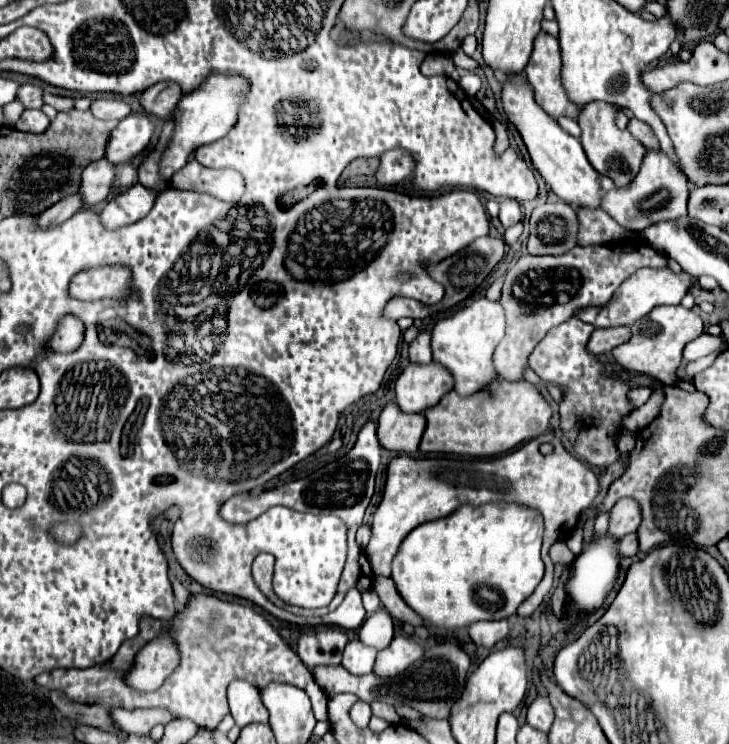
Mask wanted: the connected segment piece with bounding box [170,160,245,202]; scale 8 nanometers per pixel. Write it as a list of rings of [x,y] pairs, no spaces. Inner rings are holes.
[[[190,160],[180,172],[172,176],[172,188],[178,190],[194,190],[194,192],[208,192],[220,200],[236,202],[244,194],[245,185],[242,176],[224,168],[224,170],[210,170],[202,166],[198,160]]]

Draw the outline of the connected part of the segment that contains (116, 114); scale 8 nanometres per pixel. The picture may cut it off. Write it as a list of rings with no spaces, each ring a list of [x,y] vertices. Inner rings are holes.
[[[118,98],[94,100],[90,110],[100,120],[122,120],[122,118],[126,118],[132,112],[130,104],[124,102],[124,100],[118,100]]]

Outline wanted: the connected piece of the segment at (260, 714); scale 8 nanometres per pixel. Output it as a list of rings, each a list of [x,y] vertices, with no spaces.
[[[234,680],[228,686],[228,704],[240,728],[252,722],[268,722],[268,710],[260,700],[260,692],[246,680]]]

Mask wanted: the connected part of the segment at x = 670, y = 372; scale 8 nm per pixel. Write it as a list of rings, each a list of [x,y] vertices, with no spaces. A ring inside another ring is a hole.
[[[682,304],[678,306],[656,306],[644,320],[638,320],[632,326],[632,338],[618,348],[612,350],[612,356],[618,364],[622,364],[628,370],[648,374],[658,378],[666,386],[674,386],[678,382],[676,370],[682,364],[682,350],[684,346],[698,338],[704,332],[702,318],[694,312],[684,308]]]

